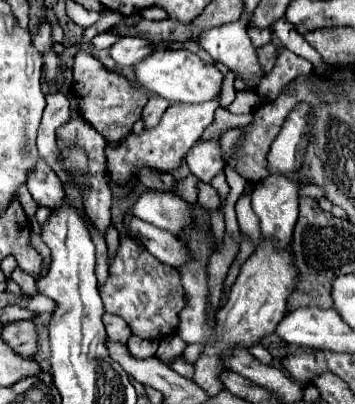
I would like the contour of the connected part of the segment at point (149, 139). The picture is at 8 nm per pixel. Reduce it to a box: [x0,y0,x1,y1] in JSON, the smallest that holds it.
[106,95,220,183]

